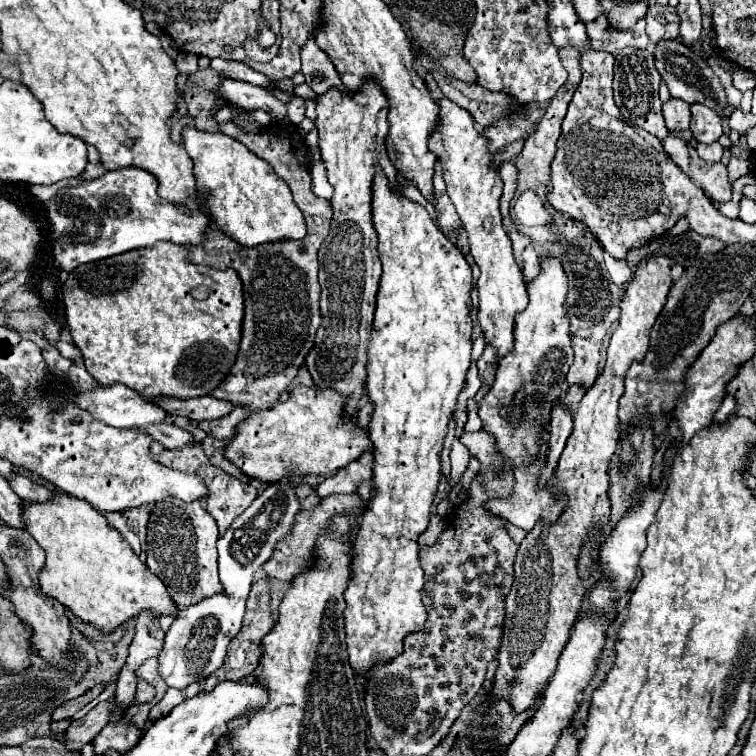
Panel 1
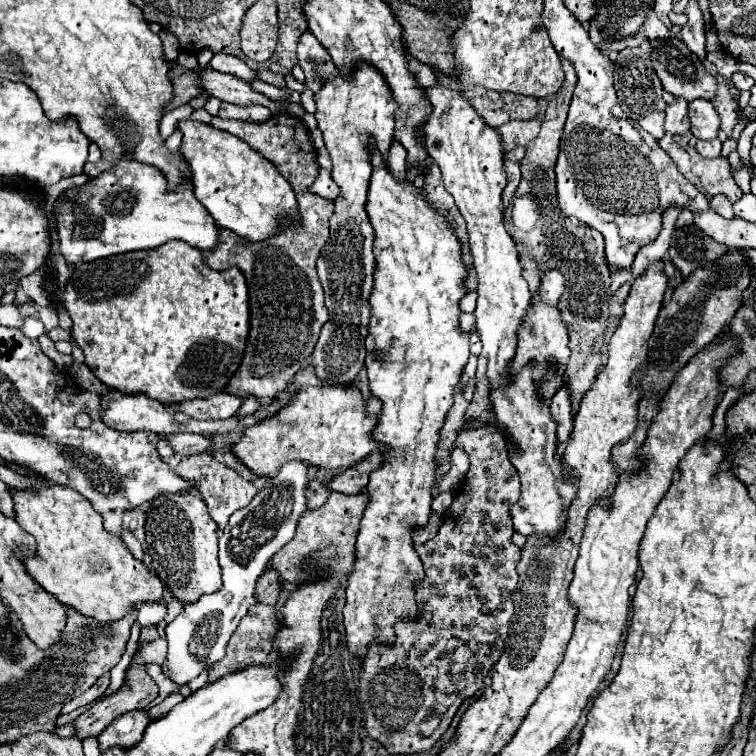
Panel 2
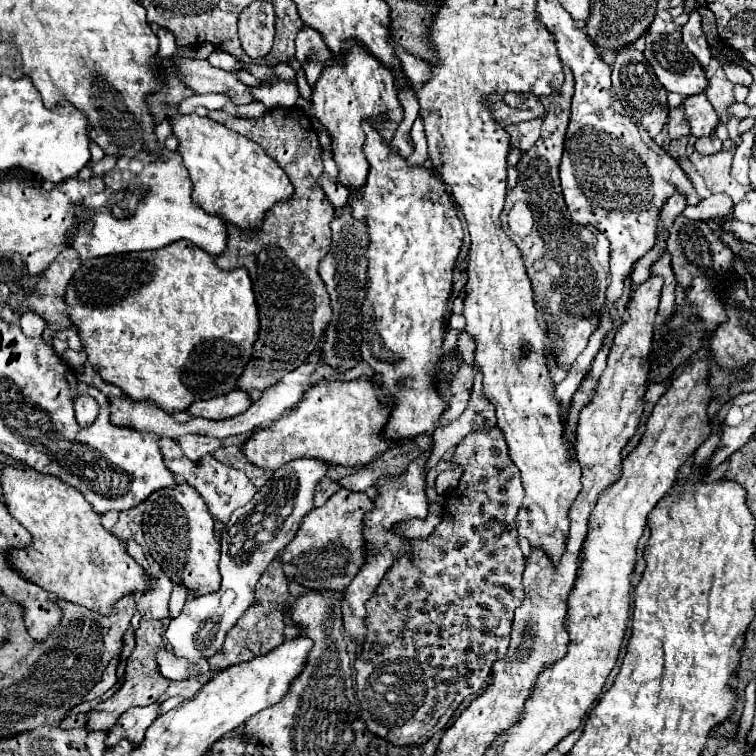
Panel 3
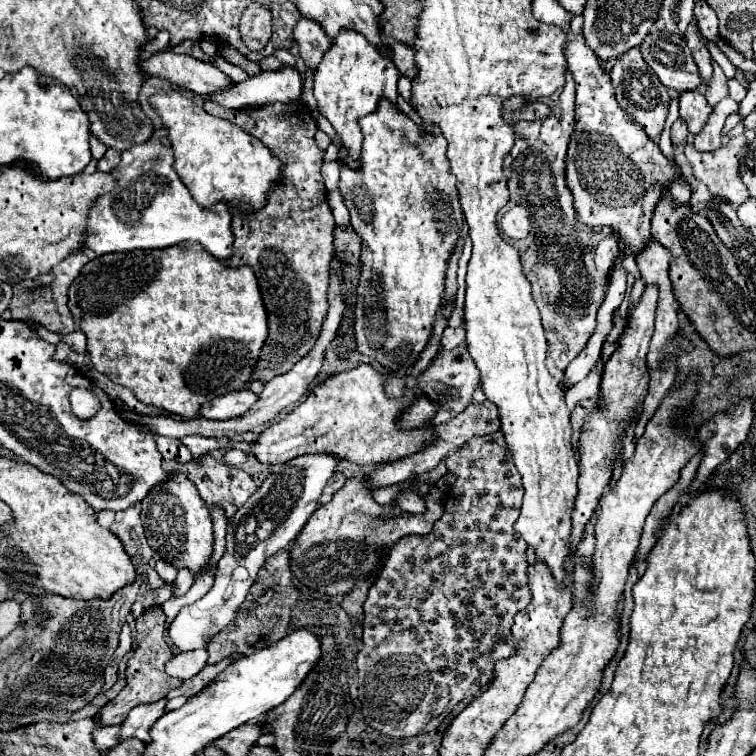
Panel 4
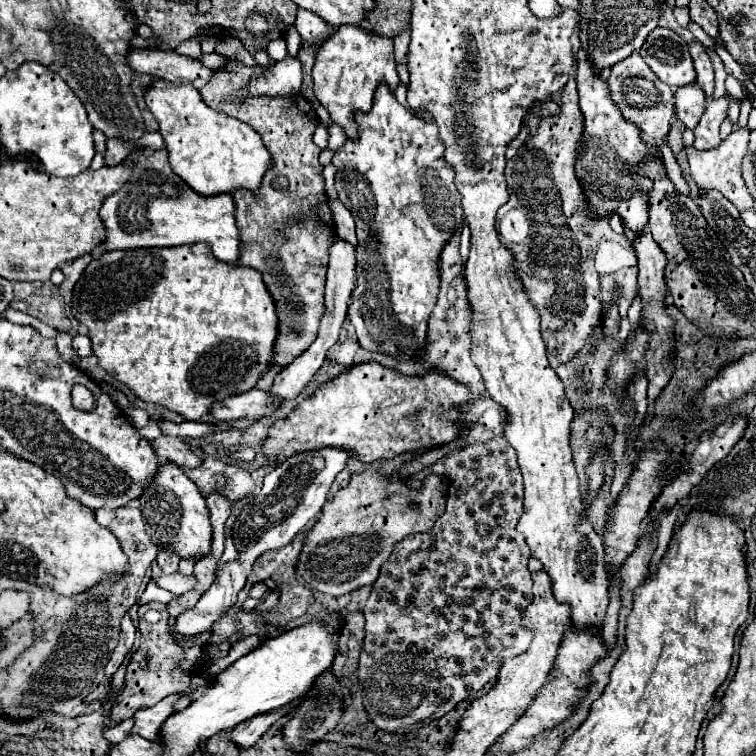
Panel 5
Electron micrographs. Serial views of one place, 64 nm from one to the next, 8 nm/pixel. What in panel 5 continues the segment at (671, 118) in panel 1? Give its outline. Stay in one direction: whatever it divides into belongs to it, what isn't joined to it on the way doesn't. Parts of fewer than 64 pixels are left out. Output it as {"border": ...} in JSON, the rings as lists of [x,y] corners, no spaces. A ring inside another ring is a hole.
{"border":[[[676,120],[676,122],[672,124],[672,130],[670,130],[668,138],[666,138],[666,142],[668,142],[670,150],[674,152],[674,156],[678,156],[678,154],[684,150],[684,144],[682,144],[682,132],[684,132],[684,128],[686,128],[686,126],[684,126],[680,120]]]}

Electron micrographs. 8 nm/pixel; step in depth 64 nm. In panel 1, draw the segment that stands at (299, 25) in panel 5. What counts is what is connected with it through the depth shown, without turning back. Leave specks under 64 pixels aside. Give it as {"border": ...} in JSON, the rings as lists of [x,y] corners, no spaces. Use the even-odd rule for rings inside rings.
{"border":[[[314,38],[306,40],[300,56],[302,56],[302,72],[306,76],[306,84],[316,94],[324,94],[332,86],[344,88],[332,60],[328,58],[328,54],[324,50],[320,50],[320,46],[314,42]]]}

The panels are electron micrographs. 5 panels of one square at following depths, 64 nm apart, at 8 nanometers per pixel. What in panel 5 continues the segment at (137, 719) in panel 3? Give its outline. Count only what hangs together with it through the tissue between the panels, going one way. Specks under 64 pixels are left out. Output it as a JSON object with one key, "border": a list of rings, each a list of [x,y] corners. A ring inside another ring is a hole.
{"border":[[[172,694],[172,696],[166,696],[162,702],[158,702],[156,706],[152,708],[144,708],[140,712],[136,712],[136,724],[132,728],[132,734],[140,734],[142,738],[148,738],[148,740],[154,740],[154,742],[160,742],[160,730],[162,730],[162,724],[166,722],[166,718],[170,718],[176,710],[174,710],[174,704],[182,698],[181,694]]]}

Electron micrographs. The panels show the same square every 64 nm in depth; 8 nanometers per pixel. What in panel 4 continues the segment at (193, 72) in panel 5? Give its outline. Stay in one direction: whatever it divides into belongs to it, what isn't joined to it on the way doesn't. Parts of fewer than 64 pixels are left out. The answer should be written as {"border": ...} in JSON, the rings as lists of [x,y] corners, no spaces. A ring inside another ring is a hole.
{"border":[[[172,50],[156,52],[150,58],[140,60],[140,68],[150,70],[146,72],[150,76],[166,78],[178,88],[192,90],[194,94],[220,92],[222,88],[232,86],[230,78],[210,62],[202,62],[192,56],[178,56]]]}

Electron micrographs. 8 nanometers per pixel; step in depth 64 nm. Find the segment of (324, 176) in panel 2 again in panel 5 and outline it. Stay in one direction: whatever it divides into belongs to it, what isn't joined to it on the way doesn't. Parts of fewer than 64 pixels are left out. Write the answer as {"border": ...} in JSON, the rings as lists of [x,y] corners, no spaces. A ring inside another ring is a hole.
{"border":[[[338,200],[330,204],[330,210],[332,210],[334,228],[336,228],[338,236],[344,238],[346,242],[350,242],[352,246],[356,246],[356,224],[354,224],[354,218],[352,218],[350,210],[344,208],[342,202],[338,202]]]}

